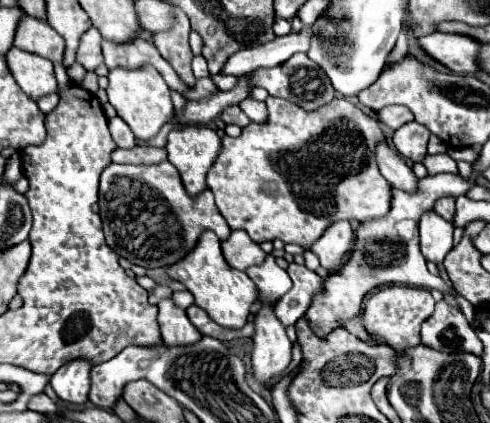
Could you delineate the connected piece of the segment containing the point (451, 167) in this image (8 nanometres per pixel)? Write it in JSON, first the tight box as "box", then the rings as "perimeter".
{"box":[424,153,458,175],"perimeter":[[[448,153],[440,155],[428,155],[424,159],[424,165],[428,169],[428,175],[438,175],[438,173],[458,173],[456,161]]]}

